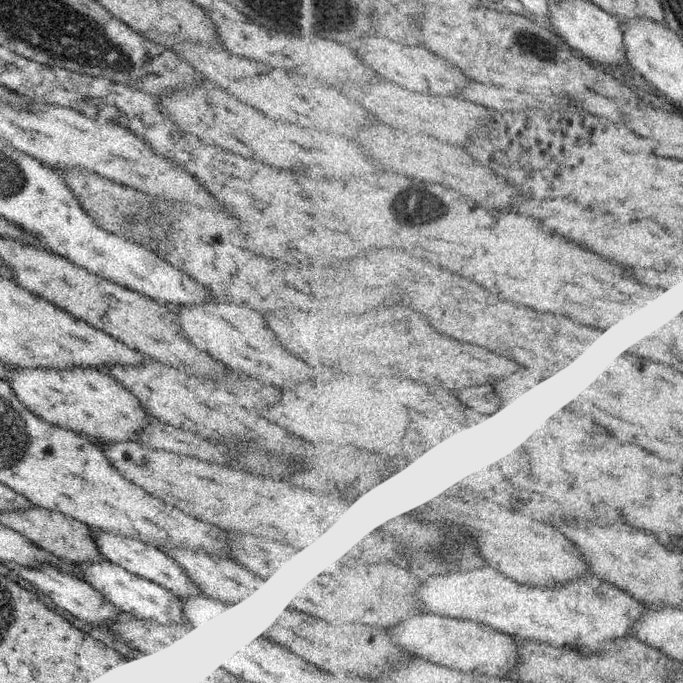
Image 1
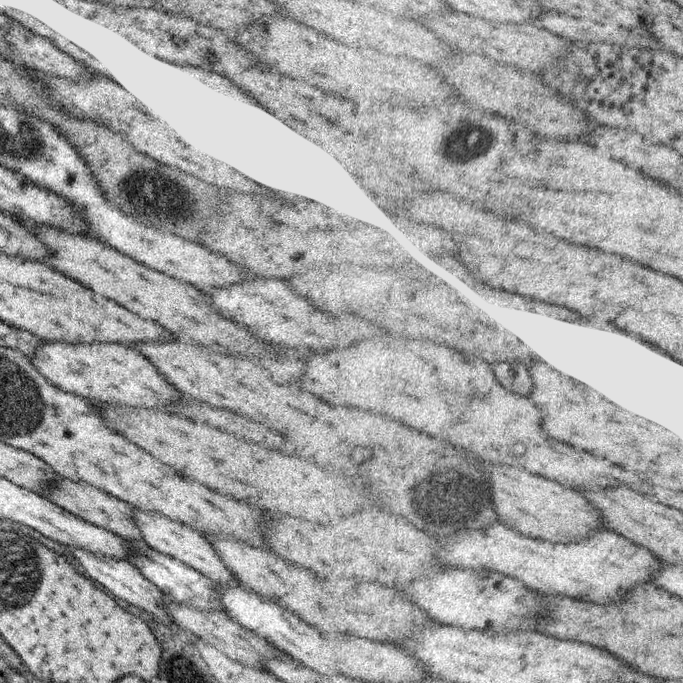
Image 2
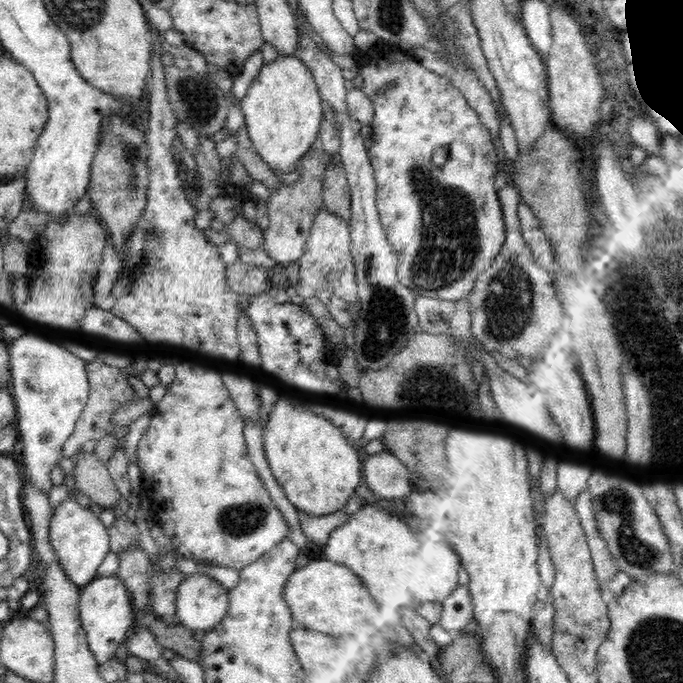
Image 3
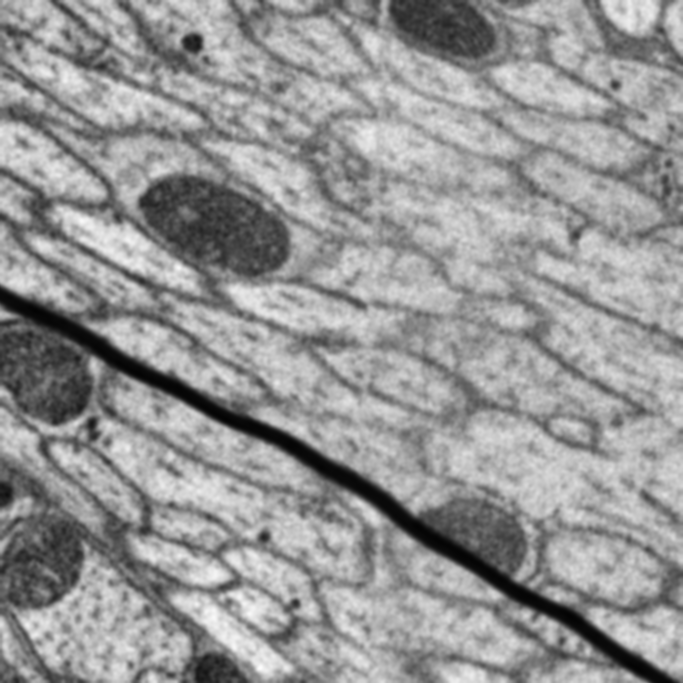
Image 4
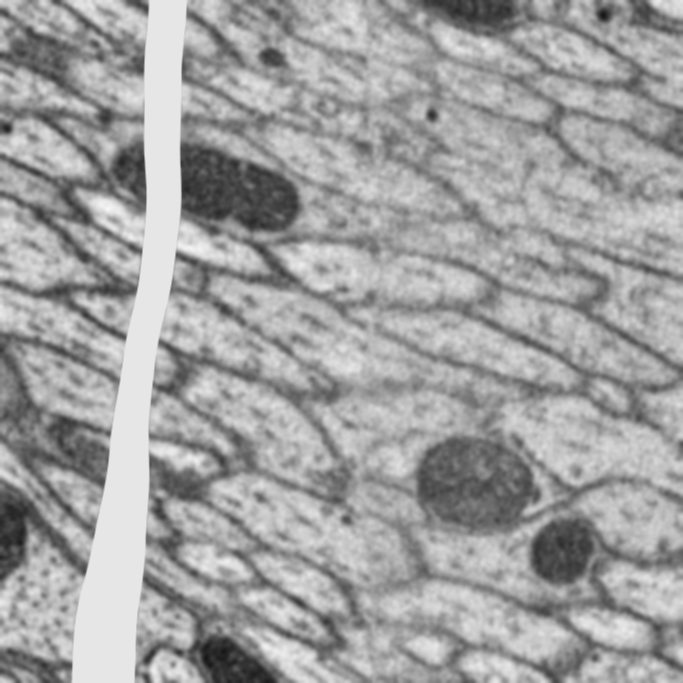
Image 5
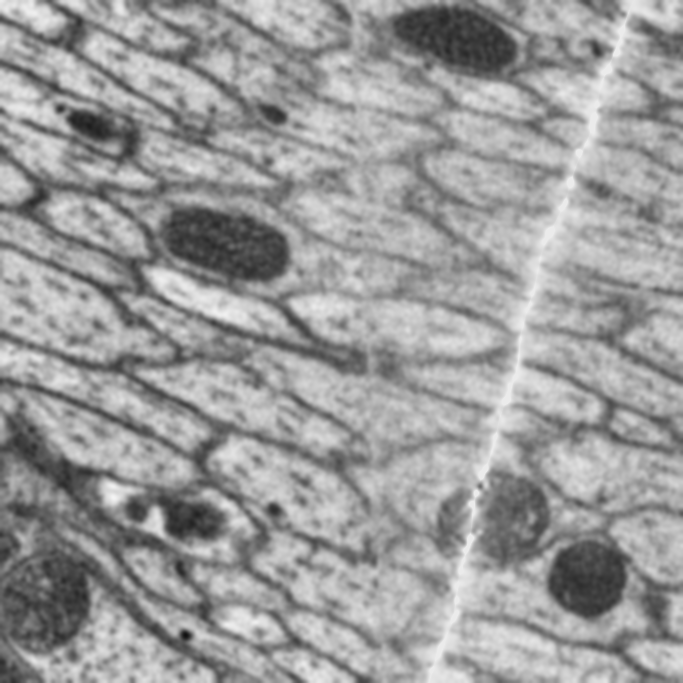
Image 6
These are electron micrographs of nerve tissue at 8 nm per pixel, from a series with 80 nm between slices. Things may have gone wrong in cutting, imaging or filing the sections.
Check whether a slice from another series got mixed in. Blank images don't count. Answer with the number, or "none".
3

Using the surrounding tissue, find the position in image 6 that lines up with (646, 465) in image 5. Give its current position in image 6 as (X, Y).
(665, 487)

